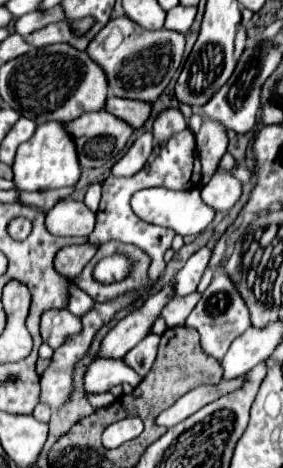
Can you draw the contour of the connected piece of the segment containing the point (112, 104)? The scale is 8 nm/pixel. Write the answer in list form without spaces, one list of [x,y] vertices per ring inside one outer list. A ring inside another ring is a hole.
[[[107,98],[105,110],[113,116],[119,116],[131,128],[141,128],[149,118],[151,104],[143,104],[137,100],[123,100],[123,98]]]

